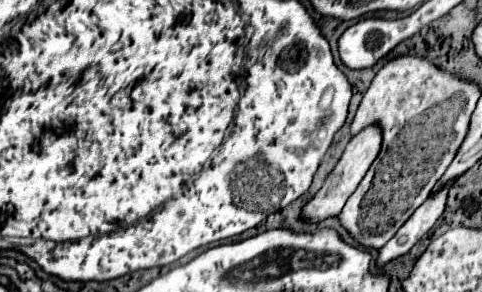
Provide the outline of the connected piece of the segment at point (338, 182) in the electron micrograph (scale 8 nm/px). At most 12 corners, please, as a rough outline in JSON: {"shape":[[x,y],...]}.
{"shape":[[378,128],[348,142],[302,222],[338,216],[380,152]]}

